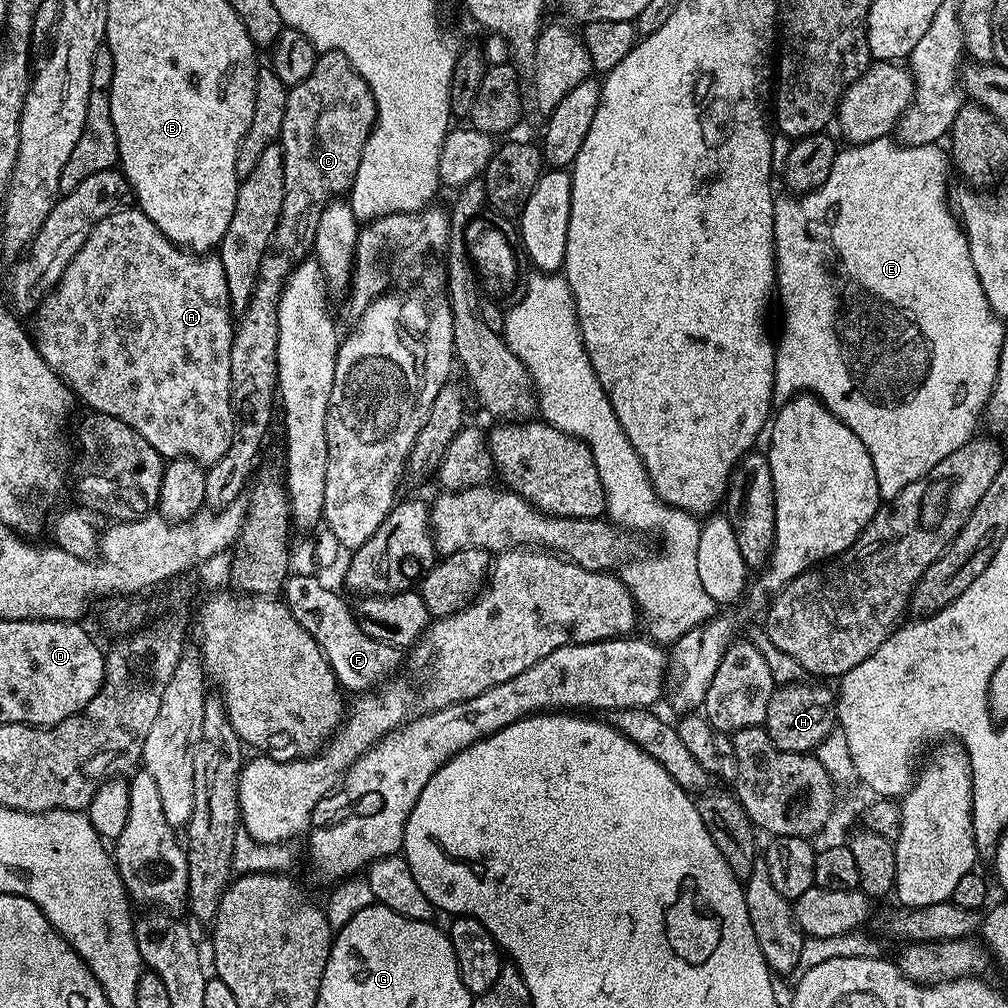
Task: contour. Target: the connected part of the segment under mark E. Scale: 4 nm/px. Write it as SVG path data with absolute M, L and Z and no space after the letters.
M892 138L841 147L834 158L834 166L830 170L826 182L822 182L822 186L818 186L813 192L805 192L797 195L795 198L788 198L792 200L777 199L776 209L774 210L776 288L778 289L778 308L780 304L781 310L784 311L784 329L778 332L772 395L777 401L783 402L801 394L815 394L843 424L850 426L850 430L854 430L854 434L858 434L858 438L862 438L862 446L866 446L866 450L870 450L870 462L874 462L874 474L878 478L878 490L880 491L881 501L884 502L895 498L903 488L910 486L910 482L914 482L918 478L930 474L930 470L934 470L934 466L938 466L938 462L942 462L942 458L946 458L946 454L954 454L954 450L958 450L963 444L973 439L975 432L972 431L975 430L976 424L978 428L978 425L981 423L982 417L988 407L988 399L992 397L992 388L996 385L1000 351L1002 350L1002 342L1006 339L1006 332L1004 332L1005 321L993 312L992 307L986 302L986 296L982 294L982 282L978 282L978 274L974 270L974 262L970 258L968 240L964 236L964 229L958 219L957 213L950 207L950 192L948 196L950 156L945 149L943 152L940 147L941 145L939 143L927 144L926 146L903 145Z

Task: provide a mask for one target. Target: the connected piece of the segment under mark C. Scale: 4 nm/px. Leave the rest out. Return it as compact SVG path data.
M320 52L316 57L316 65L314 70L310 74L310 78L306 78L302 82L291 85L288 90L288 101L286 102L286 118L282 118L282 130L280 131L279 145L280 149L284 152L284 177L286 178L286 186L284 187L284 197L282 198L282 214L278 218L278 226L276 227L276 233L272 239L272 246L267 256L262 258L262 266L258 270L258 282L254 286L254 294L250 298L250 302L244 311L239 315L239 318L235 321L234 331L232 333L232 349L230 350L230 386L232 387L232 412L236 416L236 431L232 438L232 445L230 450L226 450L226 454L222 454L222 458L218 462L207 465L204 477L206 478L206 494L204 503L209 509L219 510L225 508L228 504L237 503L239 496L245 491L244 479L247 478L248 474L252 470L252 459L260 452L260 439L264 436L264 424L263 420L267 418L272 412L272 404L274 408L274 393L277 391L276 387L276 351L278 350L278 302L280 301L280 295L284 289L284 282L288 279L288 275L291 274L293 268L300 263L301 260L305 259L312 252L312 243L314 242L314 234L316 233L316 227L318 226L318 218L322 214L324 205L329 200L333 199L334 194L344 194L349 191L354 182L354 174L358 174L358 162L362 158L362 150L366 146L368 136L372 132L372 127L376 125L376 103L370 90L368 89L368 83L360 77L355 70L352 69L352 65L348 63L348 59L345 58L340 52Z

